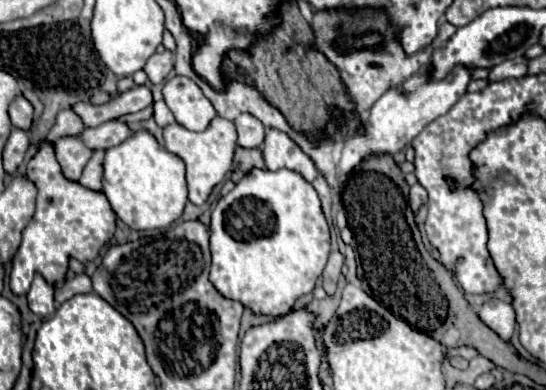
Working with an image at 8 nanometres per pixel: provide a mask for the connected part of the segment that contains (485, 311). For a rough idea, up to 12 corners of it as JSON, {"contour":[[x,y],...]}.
{"contour":[[498,298],[480,306],[478,318],[502,340],[512,338],[514,308]]}

